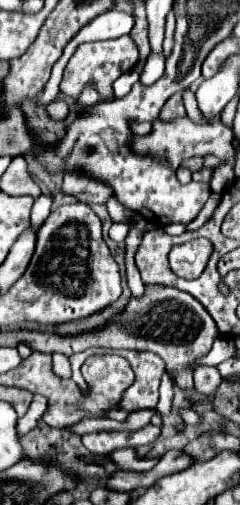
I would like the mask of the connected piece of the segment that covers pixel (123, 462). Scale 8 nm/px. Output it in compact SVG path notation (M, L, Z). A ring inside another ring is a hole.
M116 449L116 453L110 459L120 469L134 469L134 471L150 471L158 463L158 457L154 457L154 459L142 459L142 457L136 455L134 449Z

